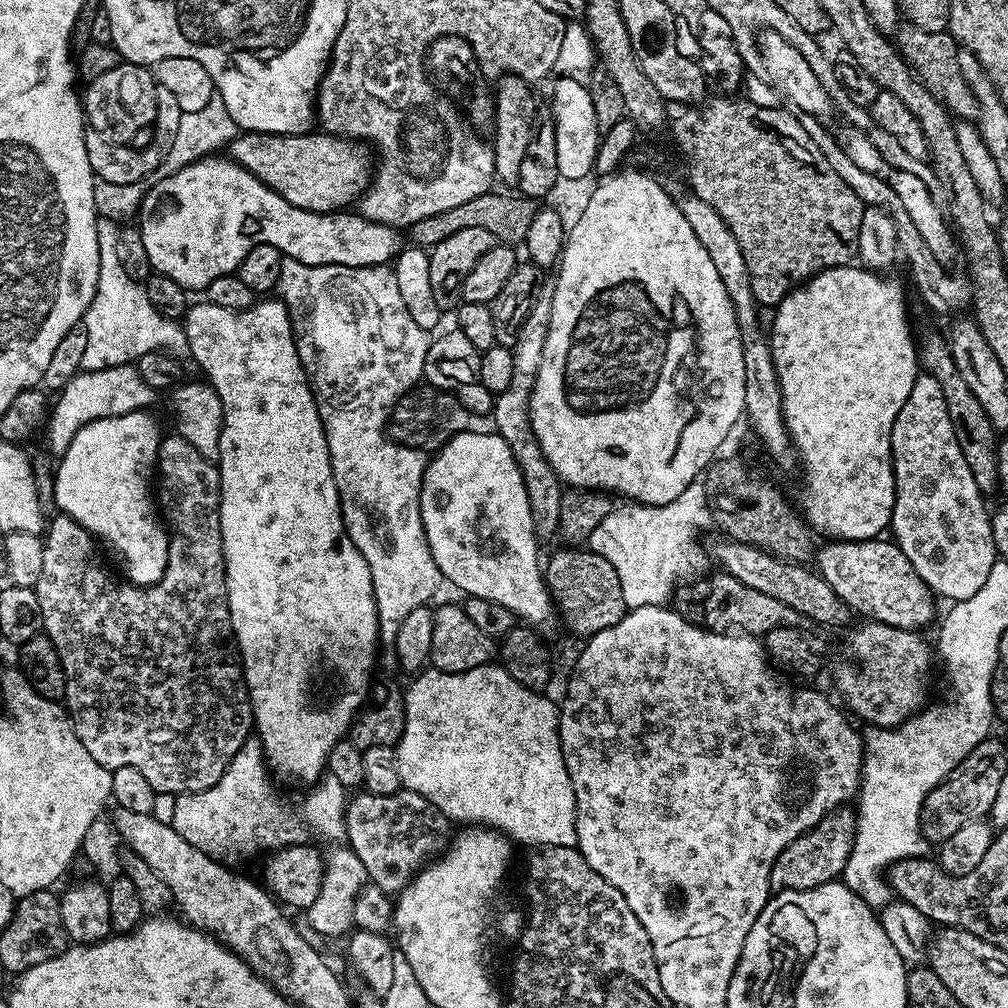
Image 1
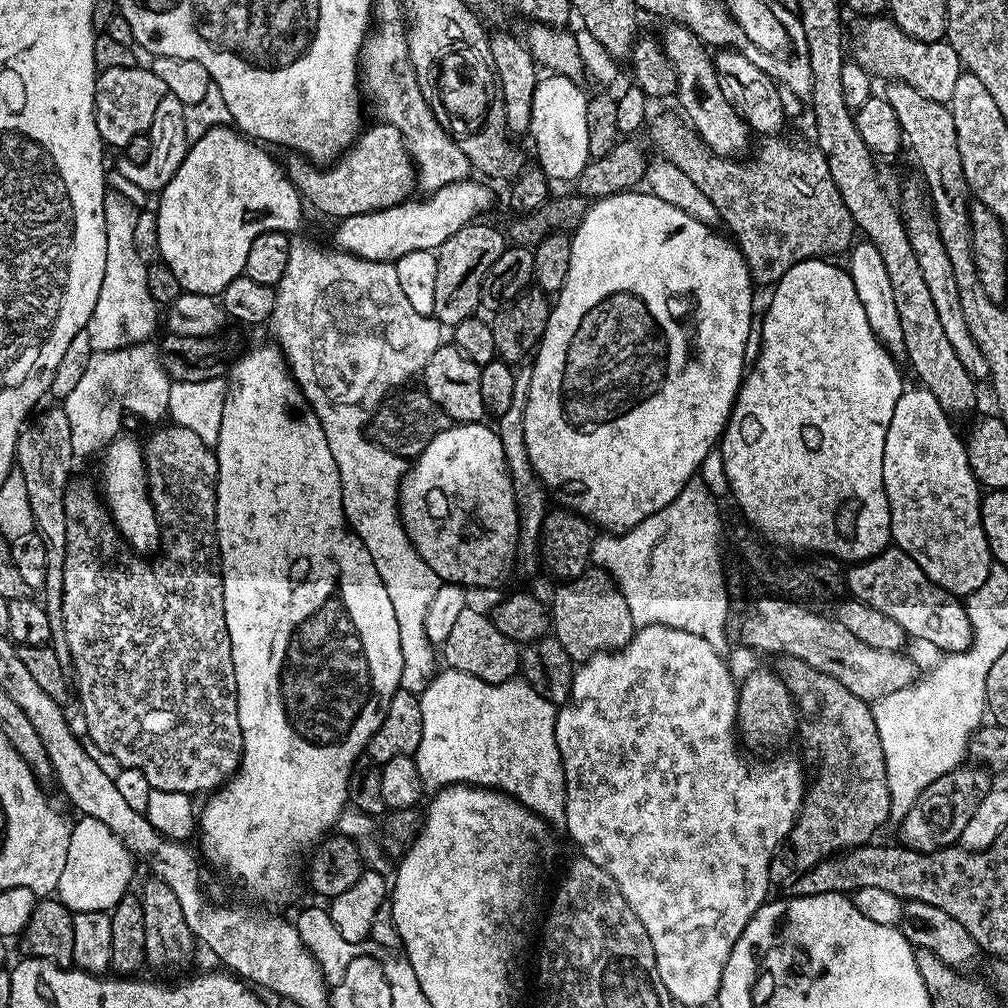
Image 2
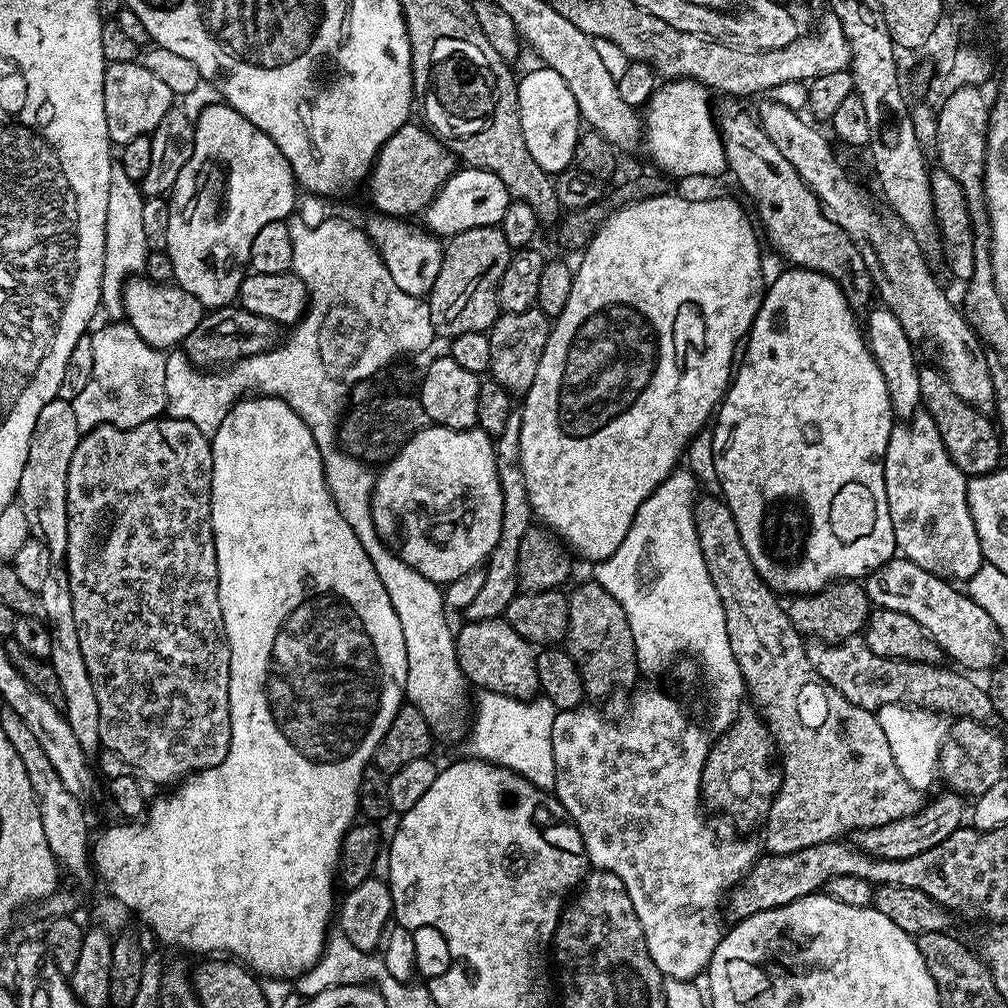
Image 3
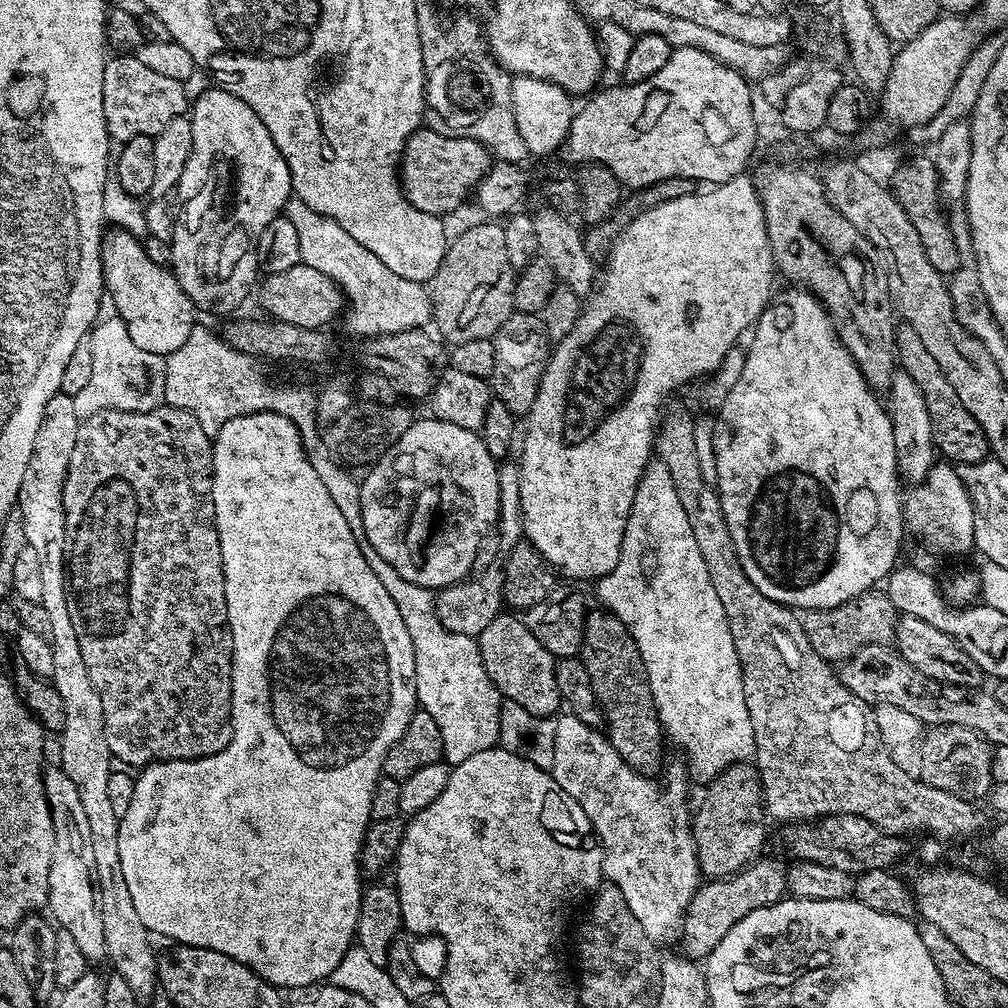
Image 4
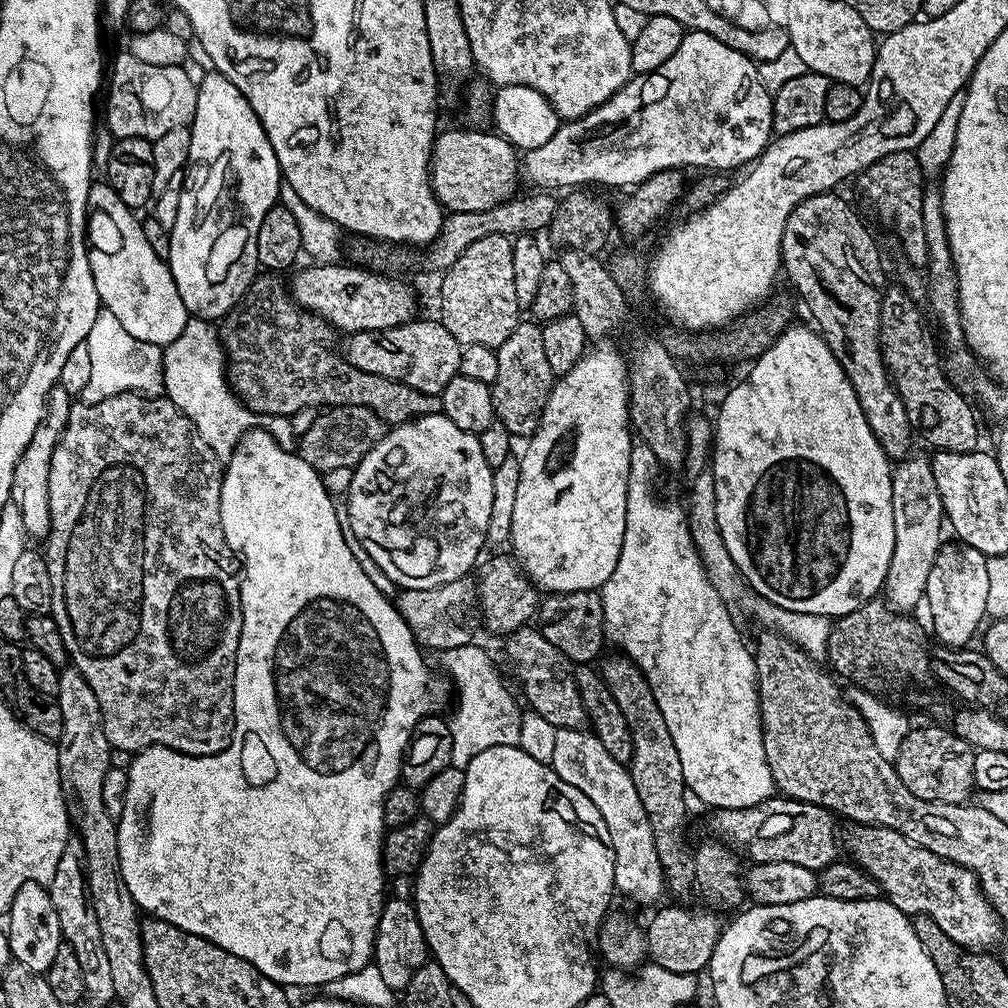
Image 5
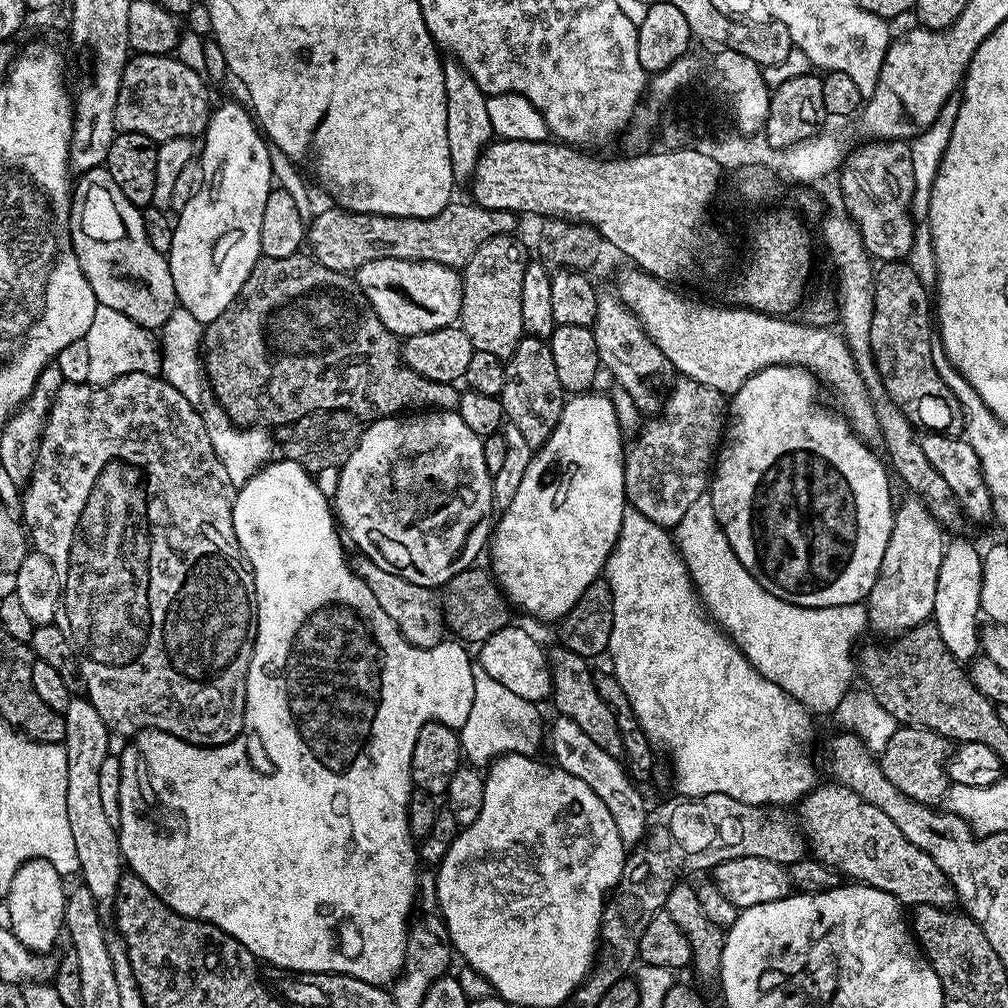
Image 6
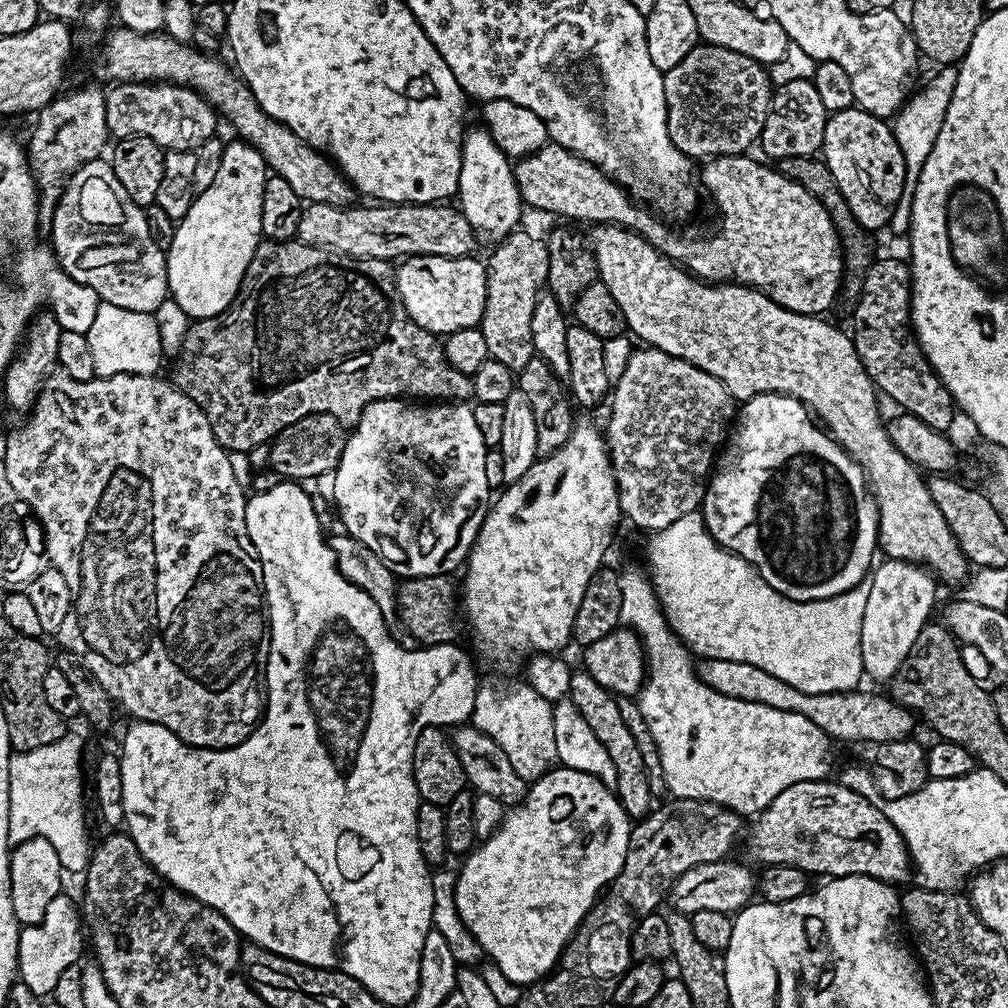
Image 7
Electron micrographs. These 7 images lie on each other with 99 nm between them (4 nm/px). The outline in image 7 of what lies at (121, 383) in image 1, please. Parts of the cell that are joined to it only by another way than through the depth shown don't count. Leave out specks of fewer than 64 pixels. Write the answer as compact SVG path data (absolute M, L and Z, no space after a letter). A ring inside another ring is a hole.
M102 302L94 314L94 322L90 322L90 330L86 335L90 342L90 354L94 358L97 377L114 374L155 376L161 371L159 368L162 353L158 323L151 312L122 310L122 306Z

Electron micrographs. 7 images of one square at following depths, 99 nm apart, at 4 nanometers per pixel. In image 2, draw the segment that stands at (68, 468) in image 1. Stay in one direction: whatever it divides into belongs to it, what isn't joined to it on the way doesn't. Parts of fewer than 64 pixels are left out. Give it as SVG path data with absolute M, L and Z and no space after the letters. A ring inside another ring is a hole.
M121 434L103 449L104 454L104 492L102 500L106 505L115 524L117 532L126 541L127 547L137 554L155 553L160 547L160 519L152 505L152 498L148 495L148 469L144 466L144 450L141 441L131 440L127 434Z

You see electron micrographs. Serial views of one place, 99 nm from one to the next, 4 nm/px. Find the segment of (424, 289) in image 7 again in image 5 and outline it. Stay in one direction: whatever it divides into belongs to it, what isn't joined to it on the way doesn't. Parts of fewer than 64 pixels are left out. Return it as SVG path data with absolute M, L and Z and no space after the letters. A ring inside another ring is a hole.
M345 262L334 264L313 263L313 268L304 268L296 277L290 280L290 295L299 307L316 316L320 316L335 329L342 328L346 334L353 334L362 331L385 331L399 324L406 324L417 315L416 300L412 297L412 292L404 284L399 284L396 280L391 280L388 276L378 276L362 266L351 268Z

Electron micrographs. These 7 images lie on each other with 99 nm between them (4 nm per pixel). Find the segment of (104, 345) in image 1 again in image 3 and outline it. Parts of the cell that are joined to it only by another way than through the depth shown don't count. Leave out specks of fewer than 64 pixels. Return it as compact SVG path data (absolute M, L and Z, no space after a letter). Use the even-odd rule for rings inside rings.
M119 160L110 168L109 197L106 206L106 246L104 247L103 274L100 279L101 307L112 320L121 319L124 313L124 286L134 275L141 273L149 254L148 239L143 229L145 197L141 187L126 174Z

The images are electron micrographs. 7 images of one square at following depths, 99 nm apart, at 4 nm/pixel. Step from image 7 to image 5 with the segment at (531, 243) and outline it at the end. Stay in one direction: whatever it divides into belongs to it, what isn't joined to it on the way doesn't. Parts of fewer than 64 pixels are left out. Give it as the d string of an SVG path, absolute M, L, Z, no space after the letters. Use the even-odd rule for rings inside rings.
M487 236L478 238L474 246L467 248L443 273L440 284L440 313L438 319L441 324L454 334L454 338L461 346L473 344L474 346L490 346L497 349L514 334L514 330L522 323L522 309L518 302L518 294L514 294L514 250L512 240L506 236Z

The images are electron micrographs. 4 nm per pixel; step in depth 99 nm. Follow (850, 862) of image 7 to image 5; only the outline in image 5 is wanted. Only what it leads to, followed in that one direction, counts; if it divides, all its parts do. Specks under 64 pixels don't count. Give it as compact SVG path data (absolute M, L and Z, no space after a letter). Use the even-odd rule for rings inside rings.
M875 824L849 827L846 852L866 874L879 882L883 895L910 918L928 916L954 942L973 950L992 950L1006 932L999 914L980 888L972 869L938 858L930 850L910 842L898 830L878 828Z

